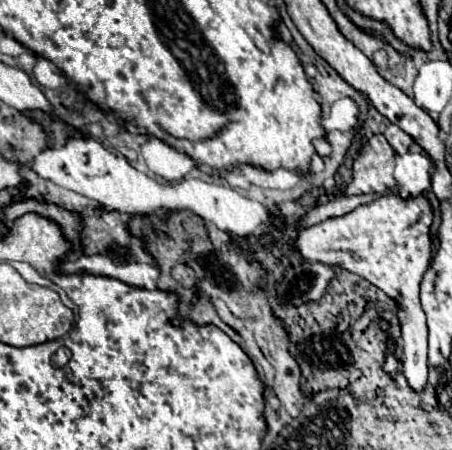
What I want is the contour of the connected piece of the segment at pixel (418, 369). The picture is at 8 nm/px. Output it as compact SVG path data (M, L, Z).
M396 193L384 195L374 203L362 205L356 211L334 217L324 223L306 227L300 231L296 247L302 257L320 261L326 265L344 267L372 285L380 287L390 297L402 303L398 311L402 323L402 351L404 351L404 373L414 391L422 391L428 379L428 355L426 355L426 315L420 307L420 281L430 265L432 241L432 205L426 195L400 197Z

